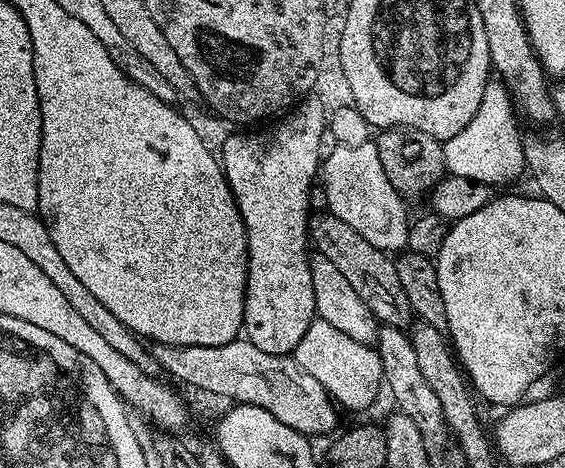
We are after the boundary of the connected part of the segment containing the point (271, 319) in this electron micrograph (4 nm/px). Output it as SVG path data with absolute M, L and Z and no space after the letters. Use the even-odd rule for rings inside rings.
M311 93L290 113L271 131L228 136L222 143L222 155L220 151L222 172L246 226L246 252L250 258L246 273L246 300L242 306L242 331L256 349L264 349L264 353L273 355L293 353L296 345L300 345L300 337L308 333L308 325L316 318L310 272L311 252L308 250L308 216L311 214L310 188L320 171L316 148L320 145L320 133L328 130L328 112L319 95Z

